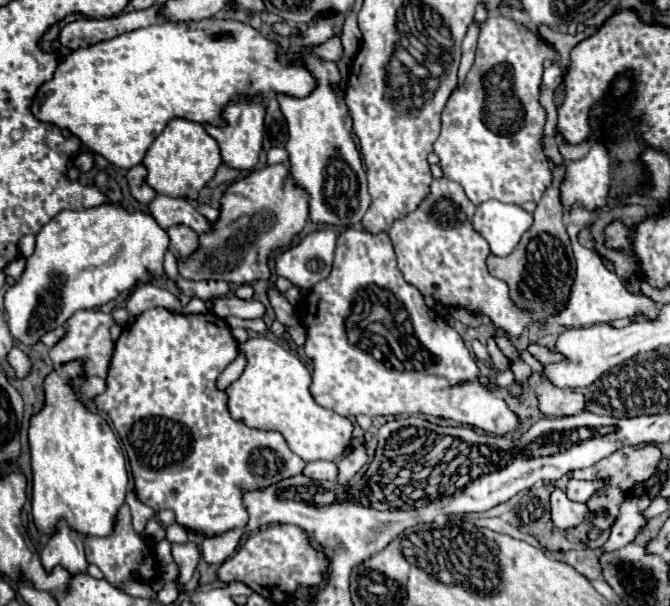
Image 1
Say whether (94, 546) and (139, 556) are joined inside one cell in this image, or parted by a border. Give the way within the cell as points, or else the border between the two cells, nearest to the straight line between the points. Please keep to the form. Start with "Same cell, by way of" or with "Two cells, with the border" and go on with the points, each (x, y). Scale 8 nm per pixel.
Same cell, by way of (116, 552), (137, 552)

